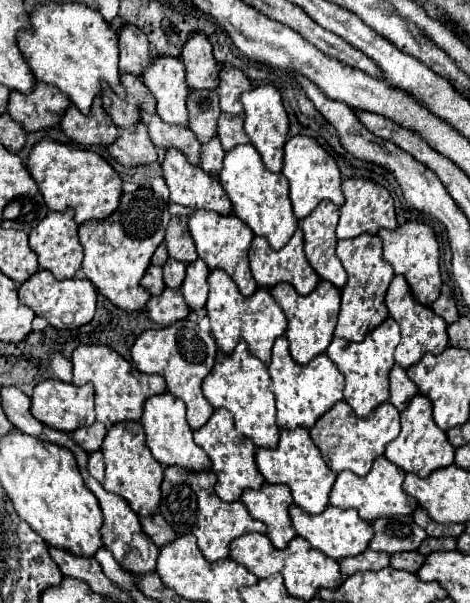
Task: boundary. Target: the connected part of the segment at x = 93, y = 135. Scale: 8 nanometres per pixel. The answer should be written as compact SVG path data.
M100 96L94 98L90 114L82 114L74 104L70 104L60 118L60 128L70 140L84 146L108 146L120 132L120 128L112 122L110 114L106 114L106 110L102 108Z

